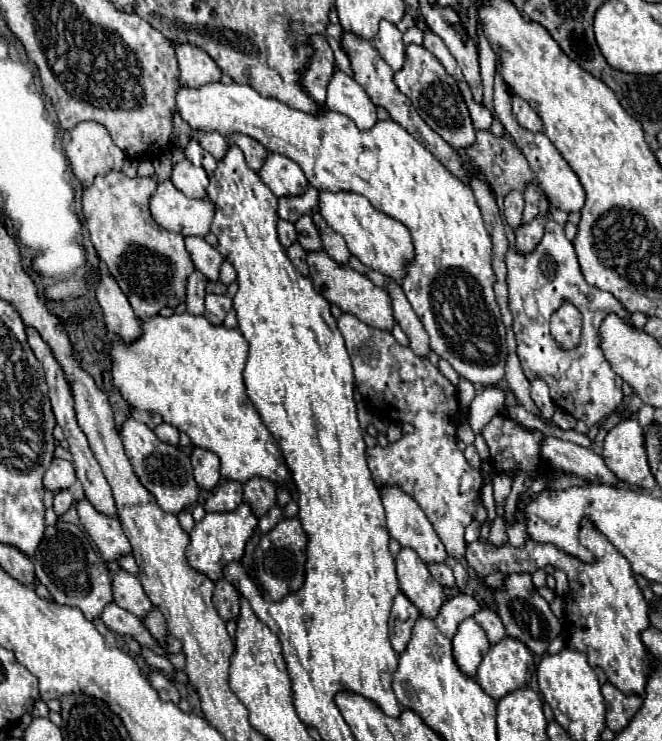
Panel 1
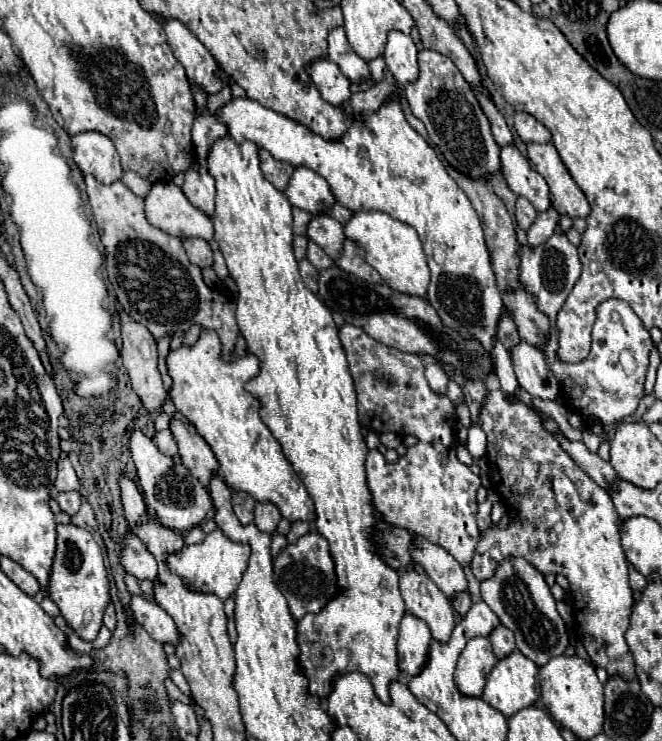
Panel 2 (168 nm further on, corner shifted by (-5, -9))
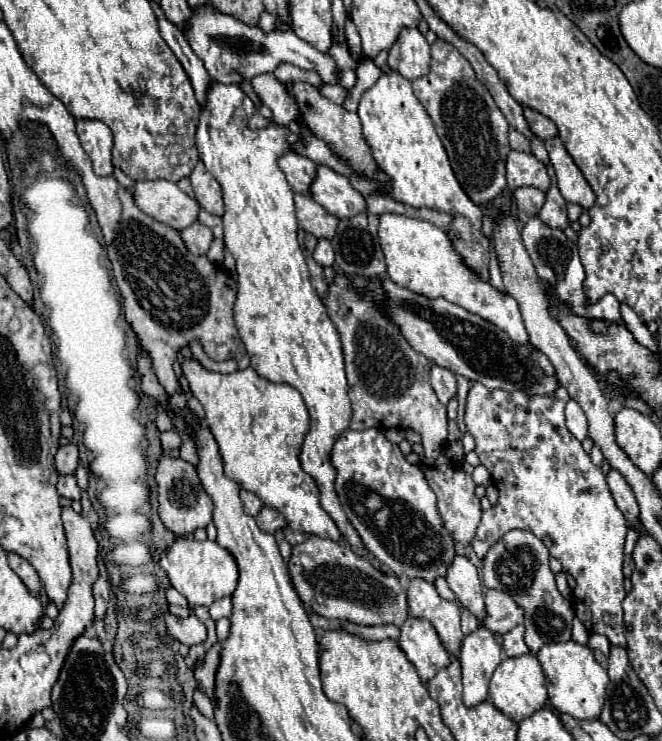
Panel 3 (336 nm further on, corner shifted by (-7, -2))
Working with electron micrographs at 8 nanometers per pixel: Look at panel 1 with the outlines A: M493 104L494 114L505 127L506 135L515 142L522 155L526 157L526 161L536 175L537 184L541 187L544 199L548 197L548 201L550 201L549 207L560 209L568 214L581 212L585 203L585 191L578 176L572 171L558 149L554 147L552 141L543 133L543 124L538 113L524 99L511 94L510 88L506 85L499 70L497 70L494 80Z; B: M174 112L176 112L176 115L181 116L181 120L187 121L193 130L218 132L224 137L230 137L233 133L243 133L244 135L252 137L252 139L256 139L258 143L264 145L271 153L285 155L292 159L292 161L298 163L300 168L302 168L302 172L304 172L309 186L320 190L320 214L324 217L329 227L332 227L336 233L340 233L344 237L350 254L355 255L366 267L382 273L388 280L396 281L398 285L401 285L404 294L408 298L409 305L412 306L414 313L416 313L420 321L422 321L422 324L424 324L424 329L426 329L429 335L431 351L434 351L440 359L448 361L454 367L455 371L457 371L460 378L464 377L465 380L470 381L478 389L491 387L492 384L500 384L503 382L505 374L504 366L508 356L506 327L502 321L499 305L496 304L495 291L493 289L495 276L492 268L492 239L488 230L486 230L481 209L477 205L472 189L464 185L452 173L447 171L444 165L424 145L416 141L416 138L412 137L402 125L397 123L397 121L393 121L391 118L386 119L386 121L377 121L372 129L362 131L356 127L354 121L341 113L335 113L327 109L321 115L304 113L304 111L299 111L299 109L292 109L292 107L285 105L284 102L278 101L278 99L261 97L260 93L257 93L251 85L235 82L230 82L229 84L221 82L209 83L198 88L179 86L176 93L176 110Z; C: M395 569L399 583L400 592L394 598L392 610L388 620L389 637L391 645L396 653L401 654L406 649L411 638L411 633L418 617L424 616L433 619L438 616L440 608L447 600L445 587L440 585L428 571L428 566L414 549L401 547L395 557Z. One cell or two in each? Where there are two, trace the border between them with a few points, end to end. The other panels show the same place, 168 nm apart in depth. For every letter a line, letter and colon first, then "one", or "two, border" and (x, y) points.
A: two, border (512, 95), (510, 103), (513, 117), (527, 130), (542, 132)
B: two, border (320, 191), (339, 189), (363, 194), (377, 208), (407, 228), (414, 255), (401, 284)
C: two, border (400, 592), (416, 607), (421, 615)

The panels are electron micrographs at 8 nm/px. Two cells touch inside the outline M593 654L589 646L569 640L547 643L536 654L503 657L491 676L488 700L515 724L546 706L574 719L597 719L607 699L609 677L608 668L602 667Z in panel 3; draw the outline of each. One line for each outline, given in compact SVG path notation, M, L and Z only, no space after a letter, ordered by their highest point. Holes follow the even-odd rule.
M573 640L564 643L547 643L536 656L546 678L549 707L558 714L571 715L574 719L591 720L600 717L607 699L608 668L602 667L589 646Z
M529 652L520 657L503 657L491 676L488 700L515 724L549 706L545 674L536 654Z

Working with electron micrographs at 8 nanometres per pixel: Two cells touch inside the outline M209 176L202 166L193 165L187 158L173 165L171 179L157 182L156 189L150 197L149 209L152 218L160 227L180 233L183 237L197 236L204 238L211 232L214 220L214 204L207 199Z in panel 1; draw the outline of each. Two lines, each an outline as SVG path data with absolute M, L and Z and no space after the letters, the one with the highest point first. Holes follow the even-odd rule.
M187 158L183 159L181 163L173 165L170 181L186 197L193 199L207 198L209 176L202 166L196 167Z
M170 179L157 182L150 197L150 214L160 227L183 237L204 238L211 232L214 204L210 199L193 199L180 192Z

